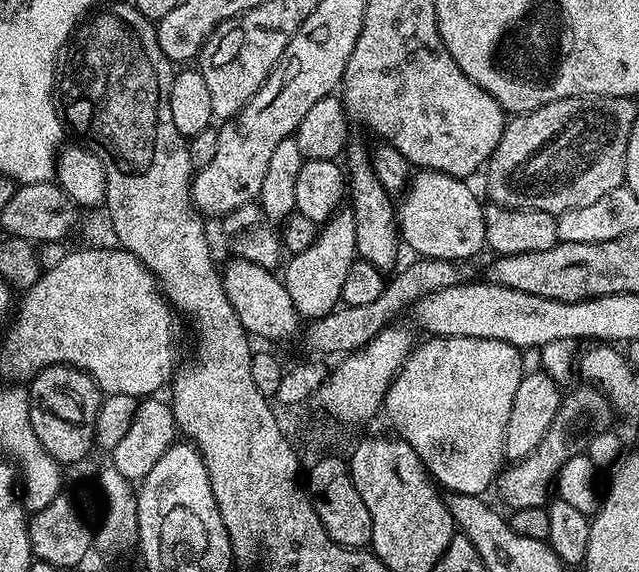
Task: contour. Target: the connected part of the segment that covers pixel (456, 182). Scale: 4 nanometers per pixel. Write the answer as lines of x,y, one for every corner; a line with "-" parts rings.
420,169
412,177
409,185
402,191
401,199
397,206
397,221
402,241
412,250
412,255
420,258
440,258
461,262
471,260
471,257
480,249
486,247
485,216
483,215
484,203
479,203
479,198
467,187
468,183
461,178
454,178
443,174
440,170

